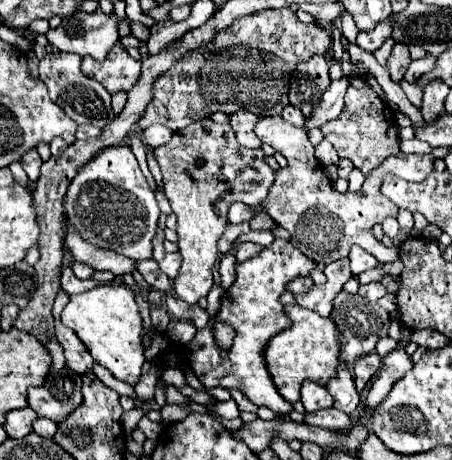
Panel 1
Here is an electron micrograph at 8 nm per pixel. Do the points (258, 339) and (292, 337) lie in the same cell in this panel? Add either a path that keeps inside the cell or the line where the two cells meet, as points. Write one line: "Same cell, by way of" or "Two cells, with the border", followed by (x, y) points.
Two cells, with the border (285, 307), (292, 326), (284, 332), (277, 334), (277, 336), (273, 336), (273, 339), (269, 340), (268, 348), (265, 348), (267, 368), (273, 378)

